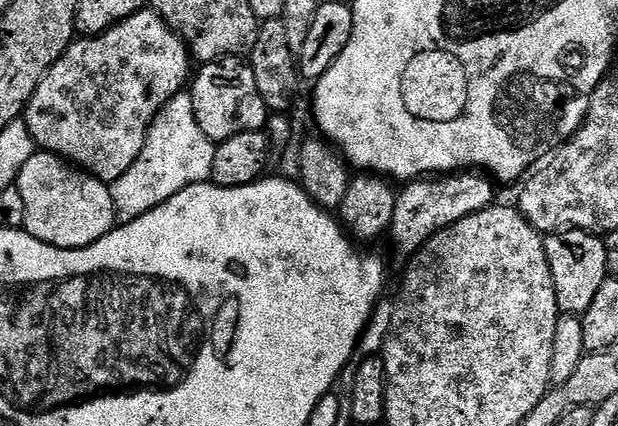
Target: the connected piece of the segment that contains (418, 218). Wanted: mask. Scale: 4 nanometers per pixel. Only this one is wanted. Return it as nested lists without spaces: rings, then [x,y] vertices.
[[[461,171],[459,173],[446,173],[443,175],[429,175],[415,181],[407,182],[396,194],[394,219],[390,230],[394,263],[398,269],[405,268],[416,252],[427,243],[438,231],[448,229],[454,223],[466,219],[466,215],[478,215],[478,211],[486,211],[490,206],[497,204],[497,182],[483,171]]]

